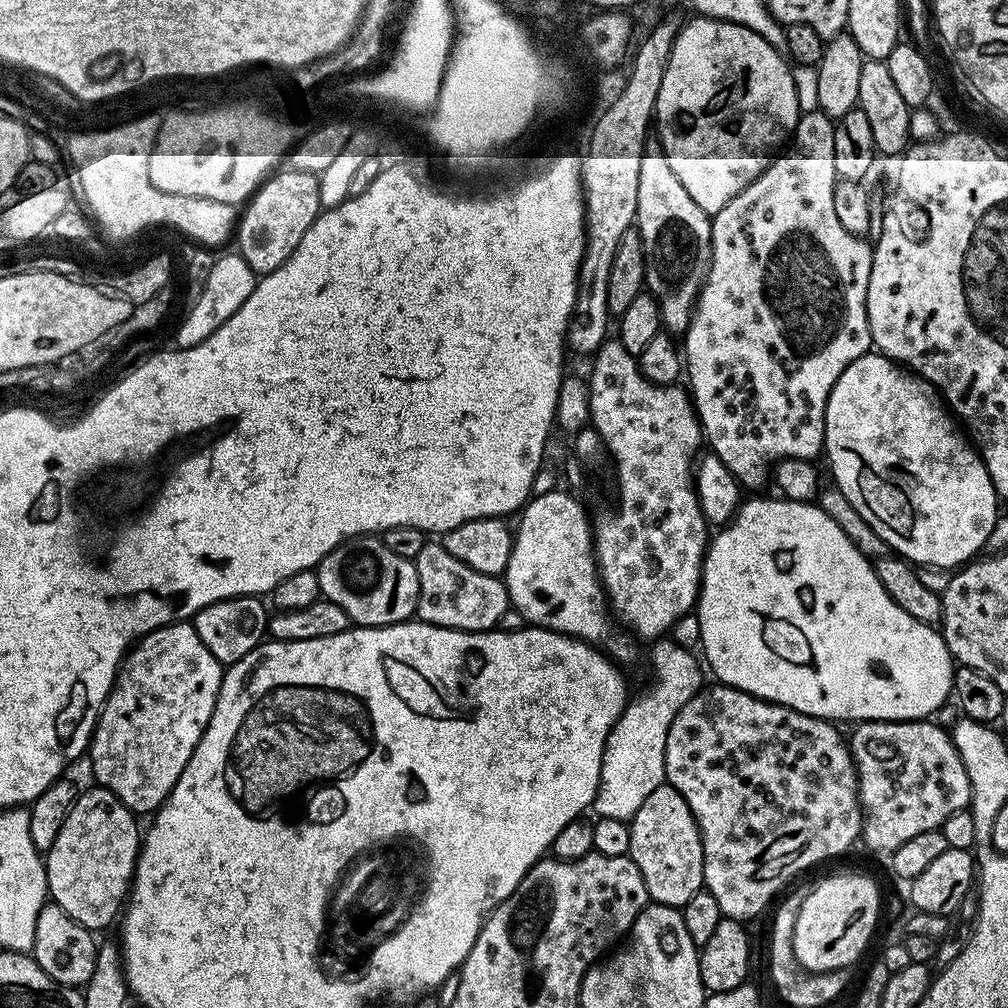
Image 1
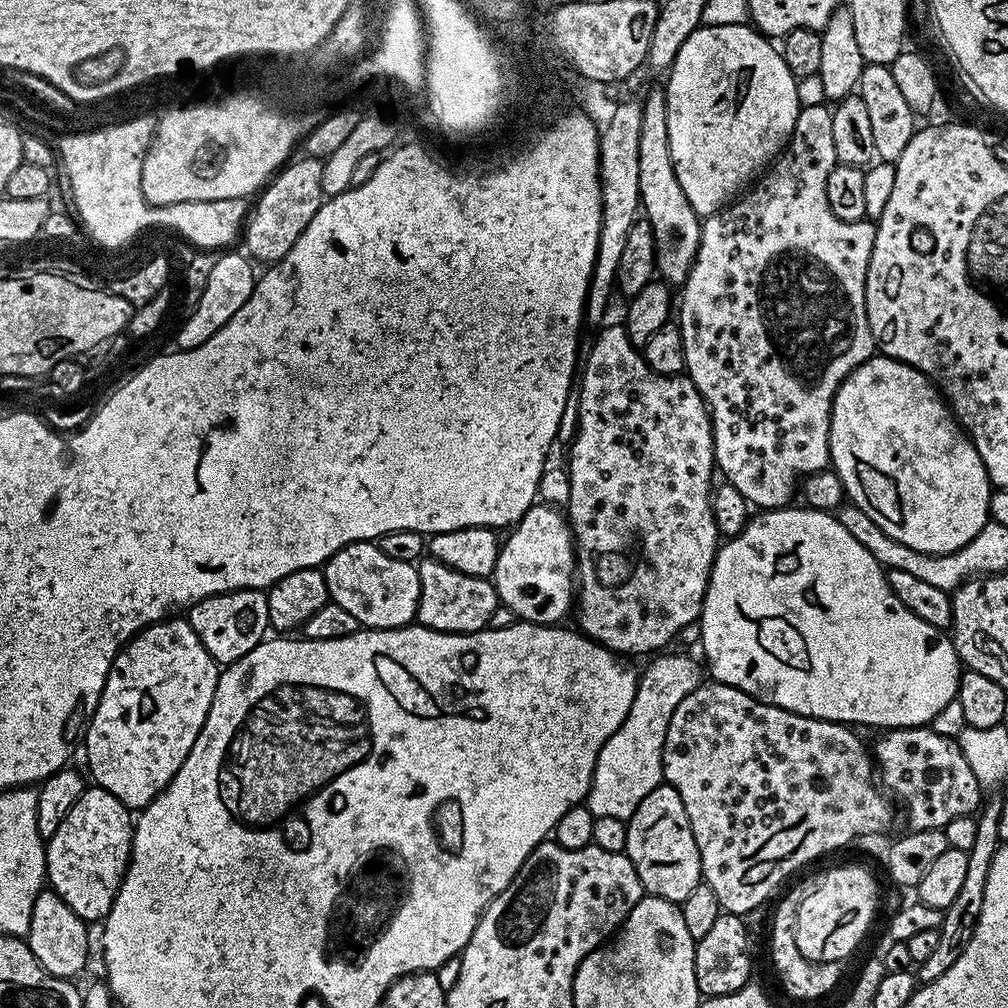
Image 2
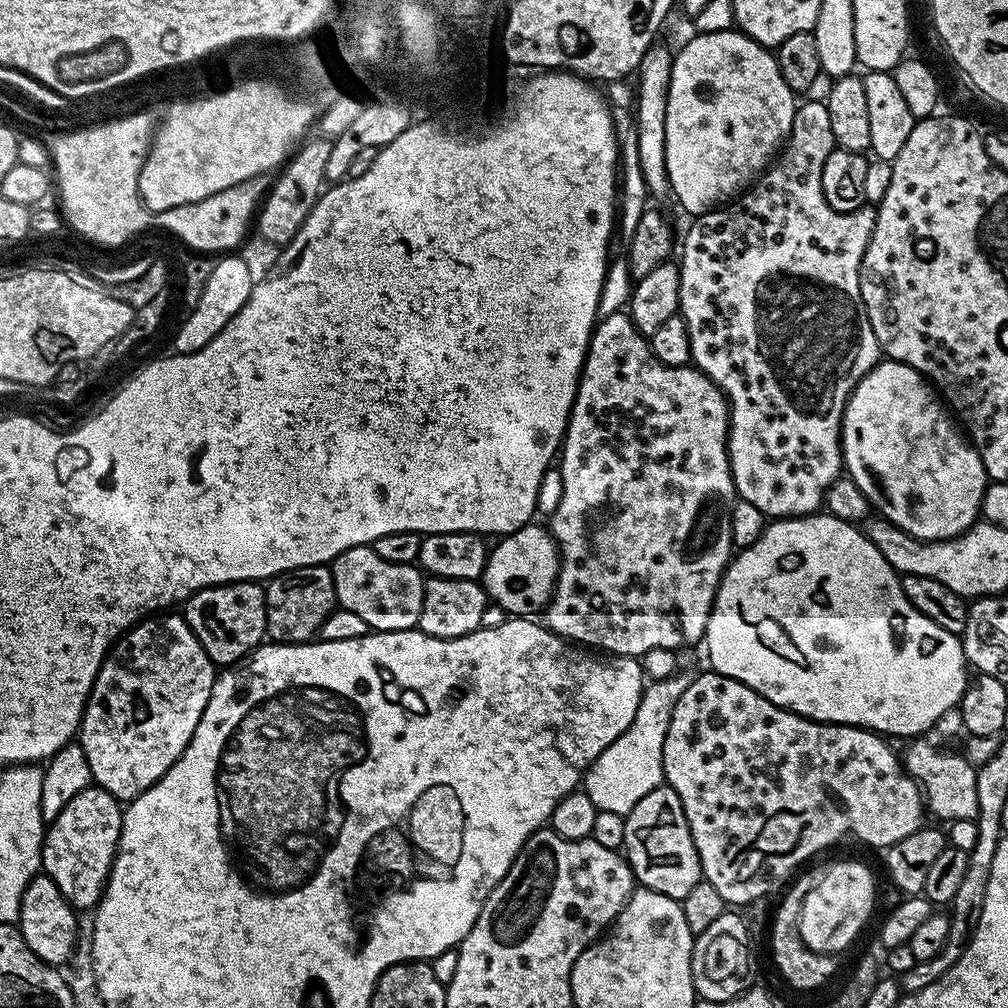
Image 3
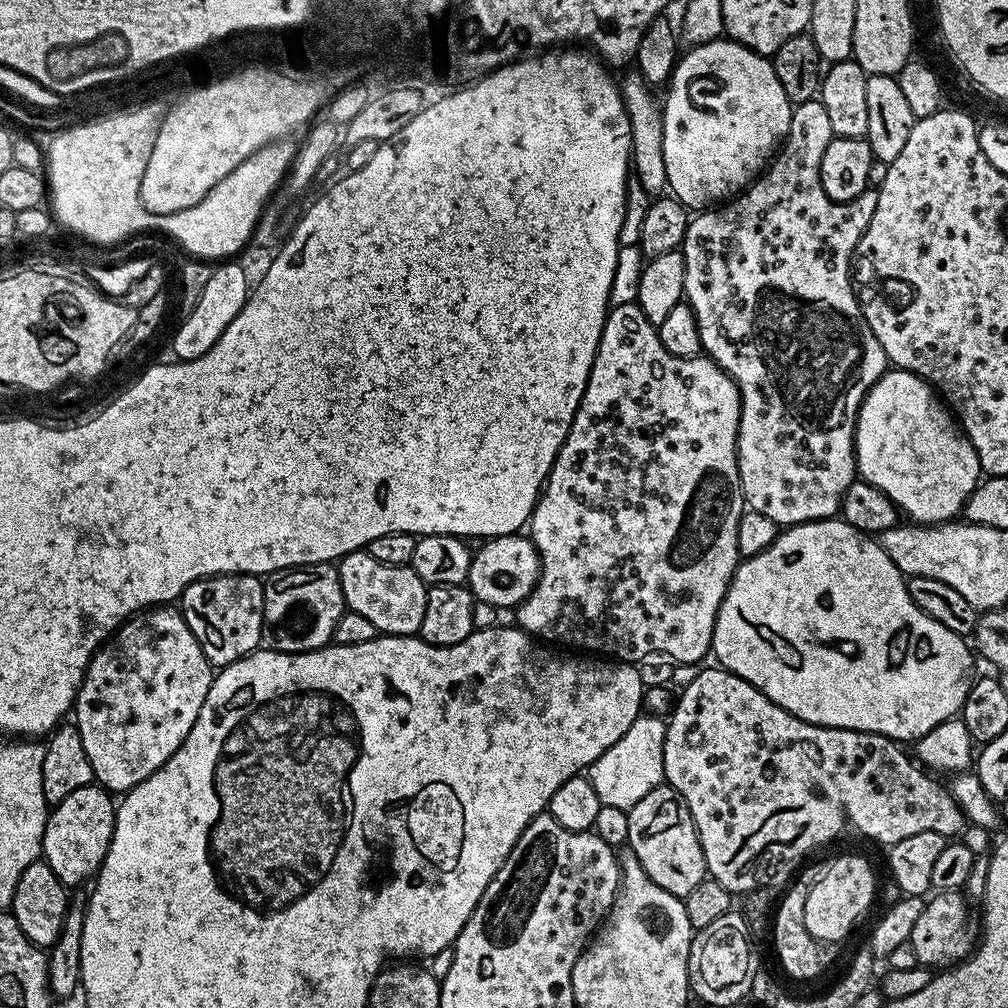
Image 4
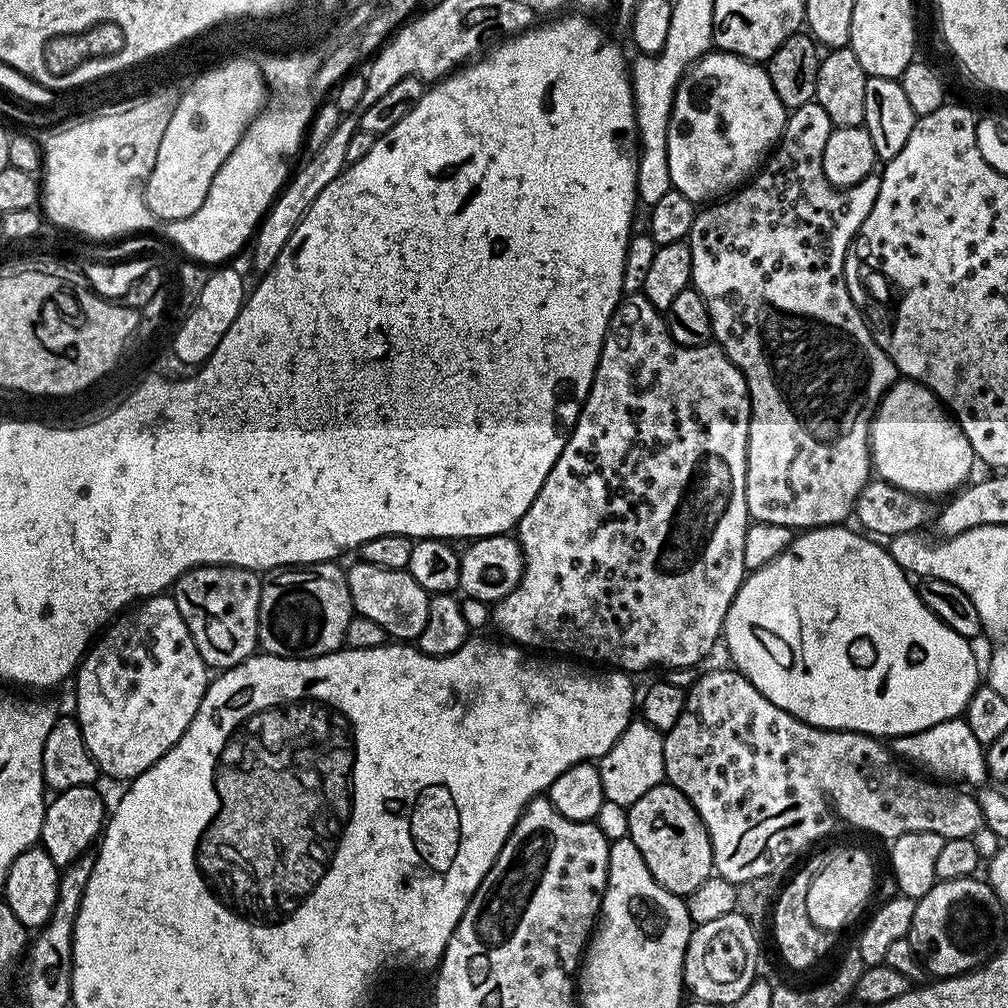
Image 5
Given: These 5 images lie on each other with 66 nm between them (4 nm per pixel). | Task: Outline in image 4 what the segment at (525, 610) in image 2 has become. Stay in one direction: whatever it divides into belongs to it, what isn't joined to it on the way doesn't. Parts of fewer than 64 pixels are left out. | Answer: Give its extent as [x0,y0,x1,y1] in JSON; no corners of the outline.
[466,534,540,610]

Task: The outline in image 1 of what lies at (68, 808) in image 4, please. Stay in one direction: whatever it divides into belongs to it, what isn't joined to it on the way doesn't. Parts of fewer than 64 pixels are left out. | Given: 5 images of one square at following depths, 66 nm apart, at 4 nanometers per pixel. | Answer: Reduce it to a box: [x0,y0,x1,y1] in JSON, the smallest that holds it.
[46,786,142,928]

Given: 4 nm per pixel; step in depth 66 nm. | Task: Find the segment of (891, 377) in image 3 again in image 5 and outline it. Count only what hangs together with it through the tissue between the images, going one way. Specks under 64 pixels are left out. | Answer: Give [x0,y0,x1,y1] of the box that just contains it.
[870,378,977,498]

